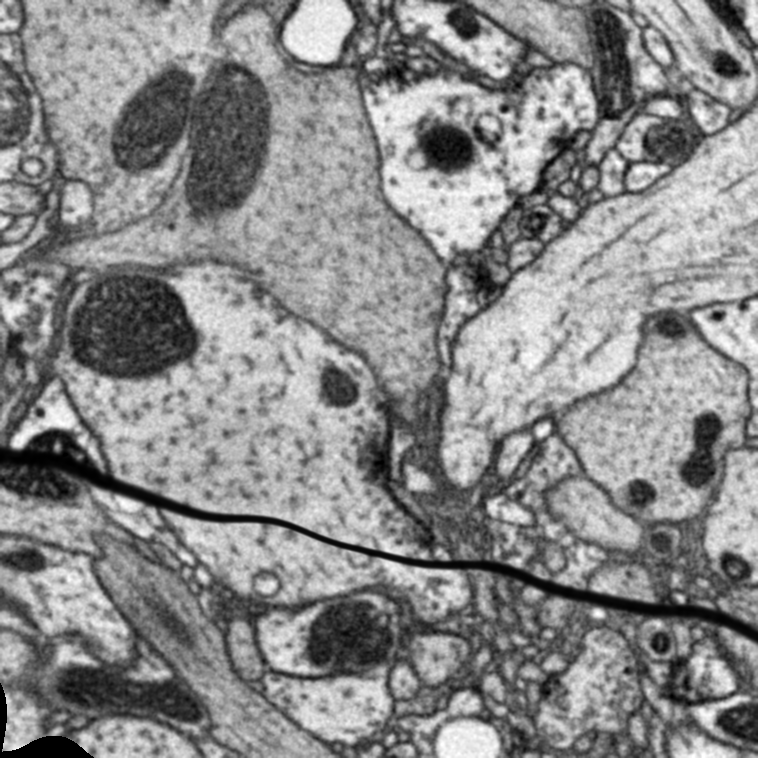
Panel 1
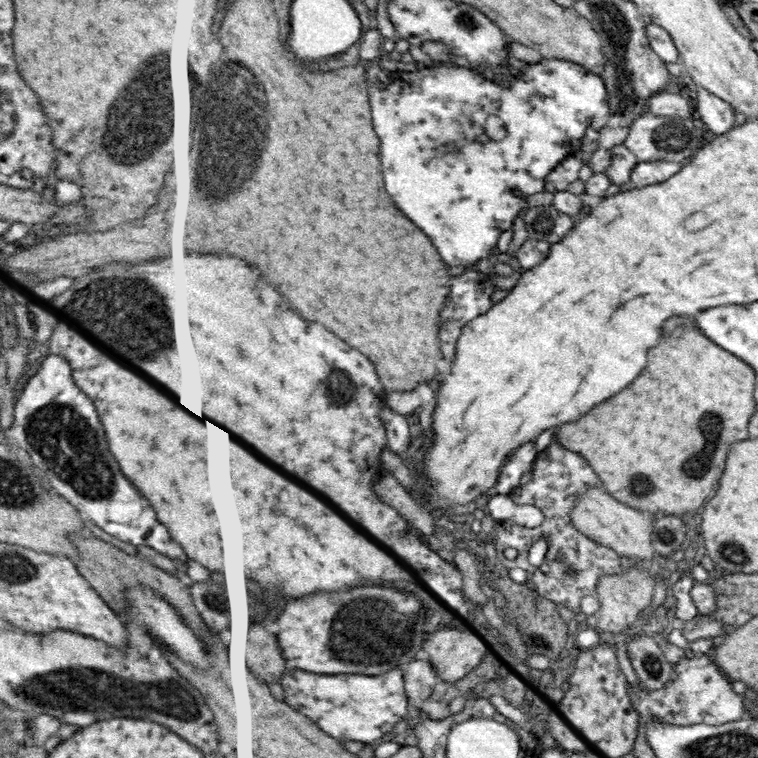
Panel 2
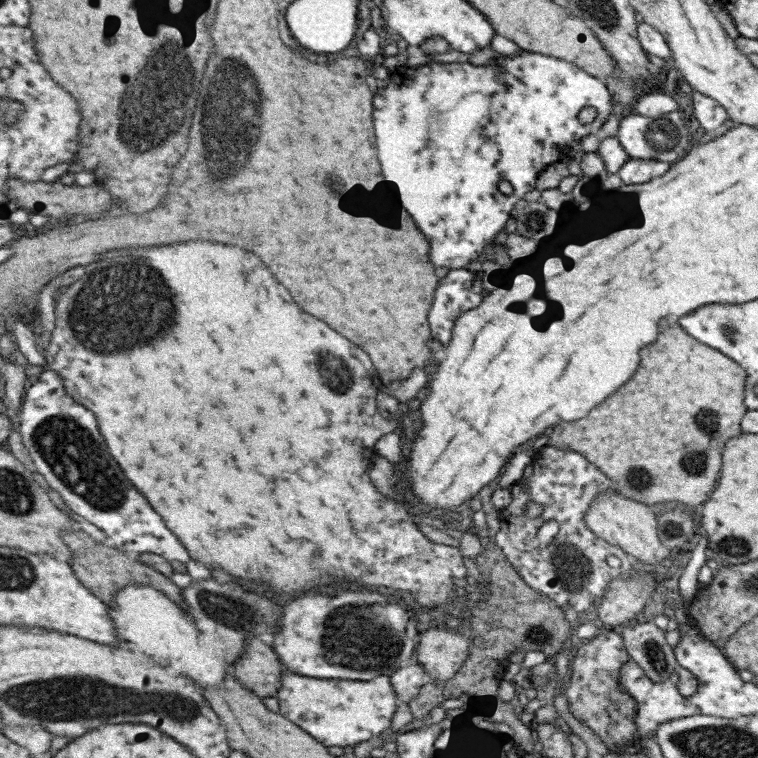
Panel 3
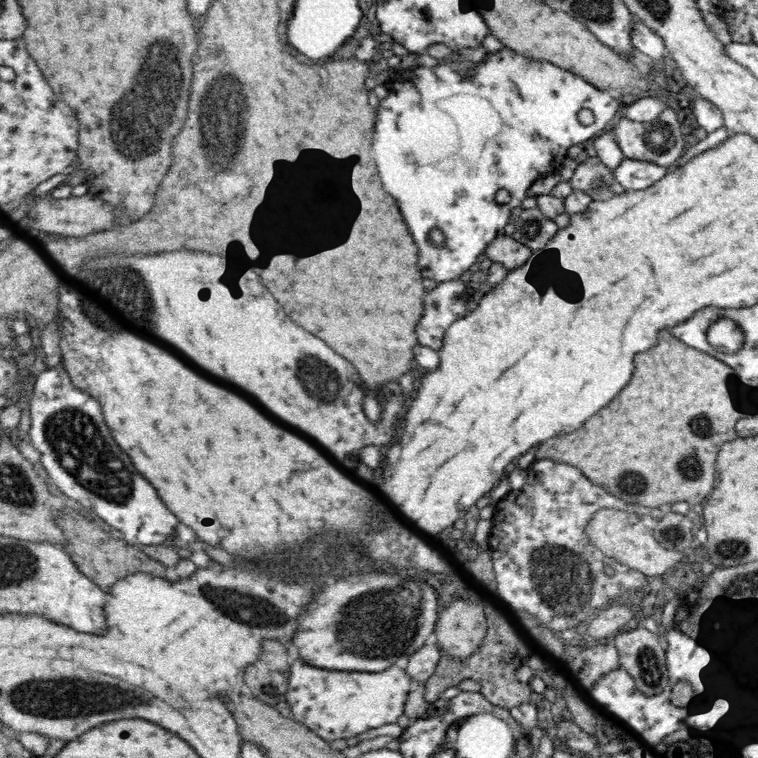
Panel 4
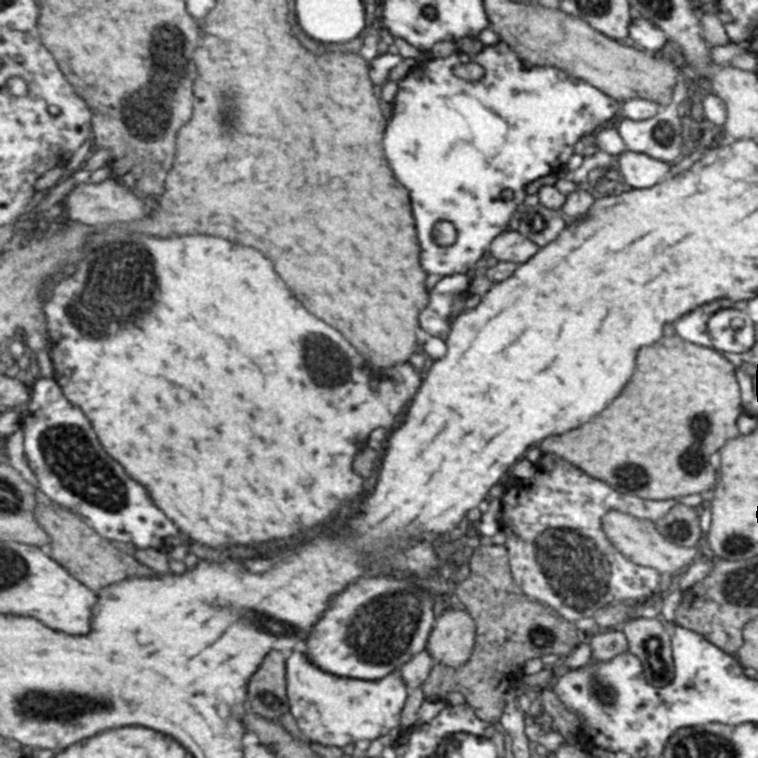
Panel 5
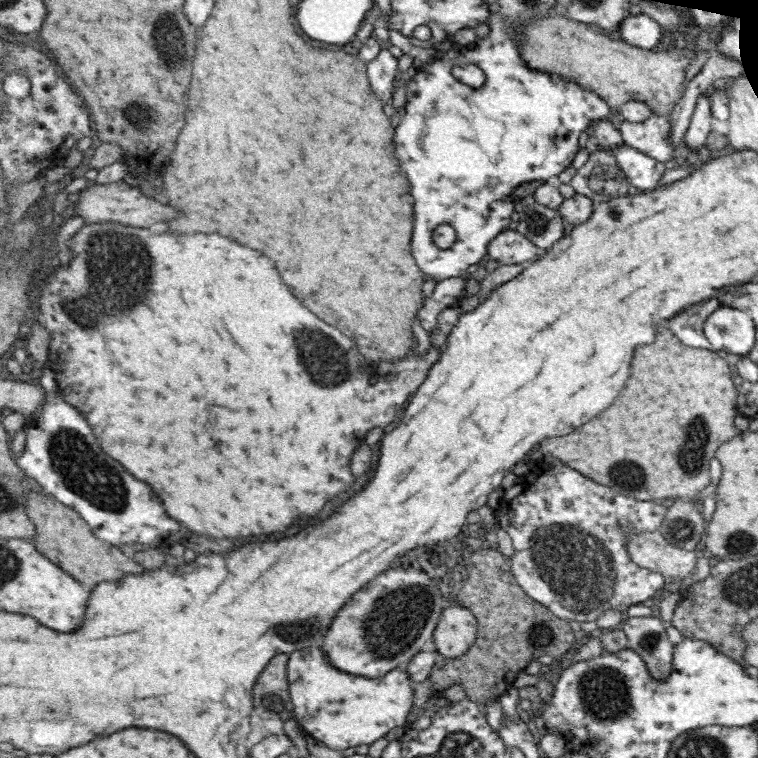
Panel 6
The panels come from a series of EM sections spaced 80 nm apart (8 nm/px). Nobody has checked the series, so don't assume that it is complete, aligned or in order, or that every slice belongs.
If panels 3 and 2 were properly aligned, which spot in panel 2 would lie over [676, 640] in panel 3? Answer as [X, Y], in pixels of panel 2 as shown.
[672, 649]

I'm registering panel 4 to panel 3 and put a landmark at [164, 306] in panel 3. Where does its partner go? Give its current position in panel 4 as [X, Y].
[152, 321]

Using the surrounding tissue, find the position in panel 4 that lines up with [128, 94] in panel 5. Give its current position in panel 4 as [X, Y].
[119, 105]

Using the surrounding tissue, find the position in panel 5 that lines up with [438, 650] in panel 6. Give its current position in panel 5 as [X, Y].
[438, 650]

